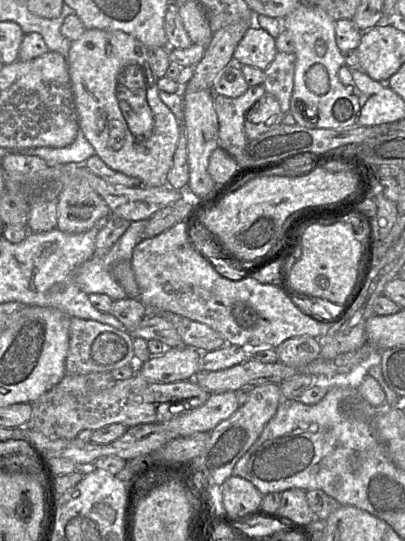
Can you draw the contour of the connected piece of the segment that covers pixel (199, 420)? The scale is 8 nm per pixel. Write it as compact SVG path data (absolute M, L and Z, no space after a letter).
M235 392L213 393L202 406L188 410L172 420L159 424L163 424L163 429L168 434L168 440L199 432L211 432L239 407Z

